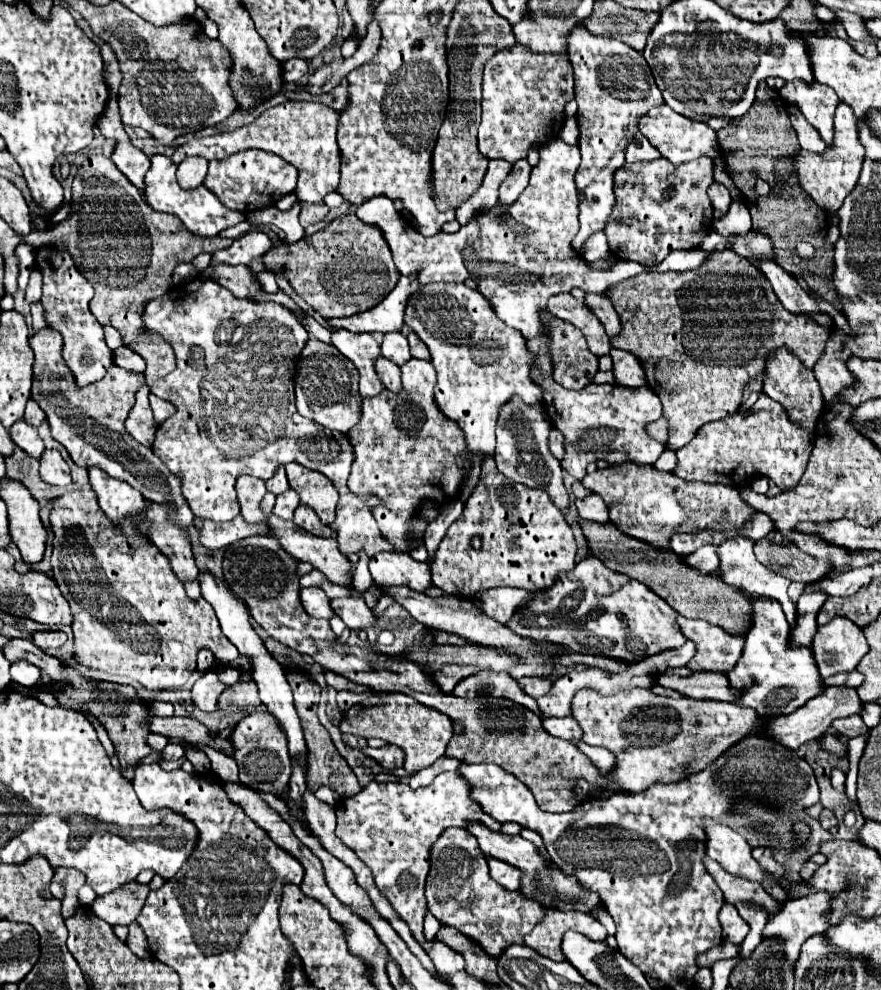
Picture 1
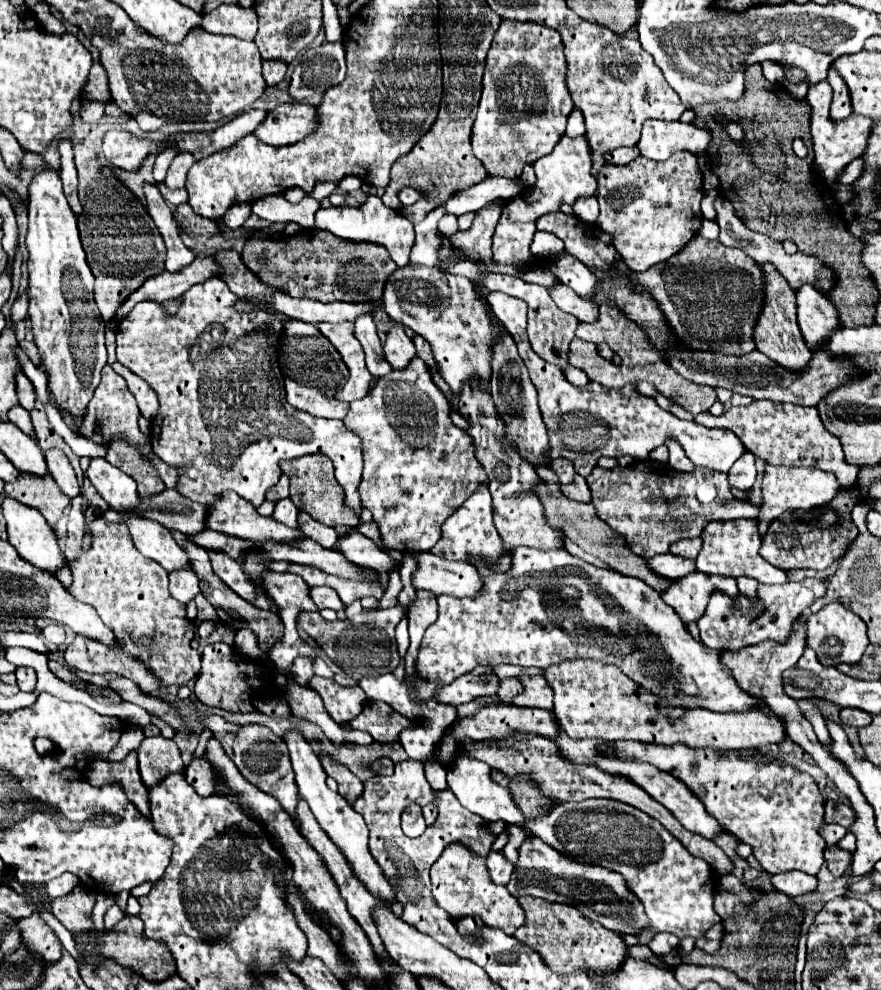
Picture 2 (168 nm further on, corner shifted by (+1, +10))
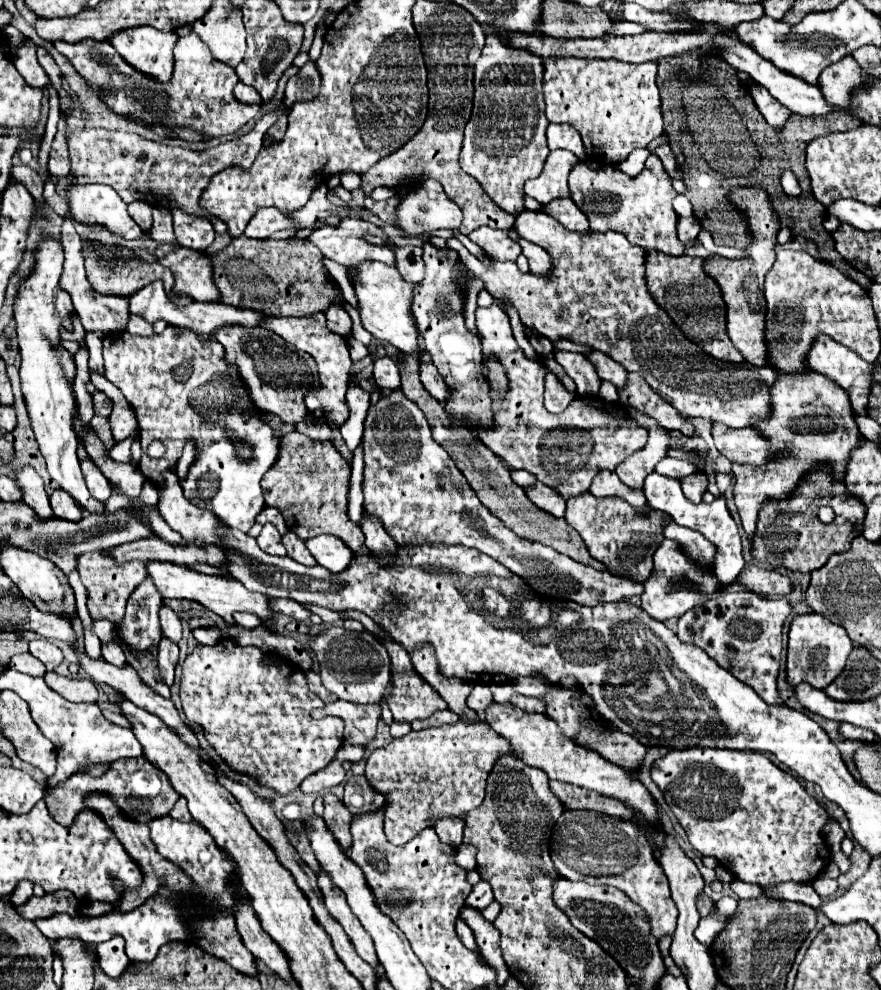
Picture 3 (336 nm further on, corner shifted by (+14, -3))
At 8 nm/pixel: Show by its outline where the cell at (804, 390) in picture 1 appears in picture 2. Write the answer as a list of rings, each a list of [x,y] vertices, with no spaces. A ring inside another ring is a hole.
[[[761,263],[759,267],[765,275],[765,303],[763,303],[761,315],[757,319],[757,329],[753,329],[753,339],[755,339],[757,351],[765,353],[769,359],[777,361],[779,365],[783,365],[787,369],[803,369],[803,367],[807,367],[813,353],[805,347],[805,341],[797,327],[795,293],[789,287],[789,283],[783,279],[783,275],[777,269],[773,269],[773,263]]]

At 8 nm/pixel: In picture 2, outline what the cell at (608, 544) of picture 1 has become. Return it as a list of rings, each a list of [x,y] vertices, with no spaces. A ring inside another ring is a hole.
[[[541,481],[541,487],[537,487],[537,495],[541,495],[541,503],[545,505],[545,517],[547,517],[547,523],[551,527],[557,527],[561,531],[561,535],[569,537],[575,545],[579,545],[583,551],[595,555],[597,559],[601,559],[605,565],[609,565],[613,571],[621,573],[621,575],[629,575],[629,577],[637,577],[645,583],[649,583],[653,589],[657,591],[665,591],[665,587],[669,587],[669,579],[663,579],[655,573],[651,573],[645,565],[645,559],[631,553],[629,547],[625,545],[623,537],[617,535],[609,525],[605,525],[597,513],[595,513],[595,507],[591,503],[577,503],[577,501],[571,501],[567,499],[561,491],[557,491],[557,485],[549,485],[545,481]]]

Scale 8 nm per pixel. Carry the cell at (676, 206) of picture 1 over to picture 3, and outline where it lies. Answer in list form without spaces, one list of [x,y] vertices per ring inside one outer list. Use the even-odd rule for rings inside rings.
[[[650,156],[644,172],[640,172],[634,178],[620,172],[614,166],[606,166],[604,170],[596,172],[596,170],[590,170],[584,162],[580,162],[572,170],[568,182],[572,188],[570,198],[590,220],[592,232],[614,230],[614,232],[622,232],[630,240],[630,244],[640,246],[646,252],[658,250],[668,256],[684,254],[686,248],[676,234],[678,216],[672,208],[676,190],[672,188],[672,178],[668,176],[658,156]]]

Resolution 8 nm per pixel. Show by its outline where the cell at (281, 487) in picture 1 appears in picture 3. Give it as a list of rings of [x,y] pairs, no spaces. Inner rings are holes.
[[[266,506],[266,508],[258,514],[256,522],[260,522],[260,524],[272,522],[272,524],[280,530],[280,534],[284,534],[284,532],[288,530],[288,528],[286,528],[286,524],[284,524],[284,518],[282,518],[282,516],[280,516],[280,512],[276,512],[276,508],[272,508],[272,506]]]

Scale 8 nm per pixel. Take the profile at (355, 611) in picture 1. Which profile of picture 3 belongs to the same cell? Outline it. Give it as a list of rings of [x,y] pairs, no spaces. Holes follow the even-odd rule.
[[[272,598],[272,608],[276,608],[276,612],[280,614],[292,616],[298,622],[308,622],[312,616],[312,612],[304,604],[290,600],[290,598]]]

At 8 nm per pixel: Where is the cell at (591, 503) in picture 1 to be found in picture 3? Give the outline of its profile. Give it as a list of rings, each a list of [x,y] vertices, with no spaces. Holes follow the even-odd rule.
[[[536,482],[532,488],[526,490],[528,498],[544,512],[554,514],[554,516],[564,516],[566,512],[566,500],[556,492],[556,490],[548,490],[548,486],[542,486],[540,482]]]

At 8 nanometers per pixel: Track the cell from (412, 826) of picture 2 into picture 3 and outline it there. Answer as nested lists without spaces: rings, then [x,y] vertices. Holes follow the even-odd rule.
[[[460,718],[454,724],[424,728],[420,732],[410,730],[410,722],[394,720],[390,726],[394,740],[370,752],[364,772],[370,784],[388,798],[384,832],[394,846],[408,844],[420,830],[432,826],[432,820],[438,816],[464,816],[478,808],[484,800],[486,778],[498,760],[502,756],[520,758],[510,740],[496,734],[482,718],[474,722]]]

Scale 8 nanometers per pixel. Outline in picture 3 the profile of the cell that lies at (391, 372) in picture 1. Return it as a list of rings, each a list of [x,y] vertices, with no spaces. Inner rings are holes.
[[[330,308],[326,312],[326,318],[328,318],[328,328],[342,336],[342,338],[350,338],[350,330],[352,330],[352,318],[348,316],[346,310],[342,308]]]

